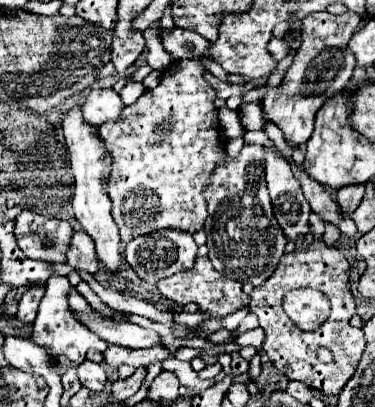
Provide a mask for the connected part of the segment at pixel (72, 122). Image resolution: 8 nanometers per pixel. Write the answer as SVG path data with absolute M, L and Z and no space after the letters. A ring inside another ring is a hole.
M72 106L62 120L62 130L66 138L66 146L70 152L72 172L74 172L74 196L72 196L72 208L76 214L76 220L82 224L84 232L94 240L96 254L100 262L110 270L118 272L122 266L122 252L120 252L120 236L118 226L112 218L112 200L108 198L108 178L112 170L112 156L104 148L104 140L96 132L92 124L88 124L82 118L82 106Z

